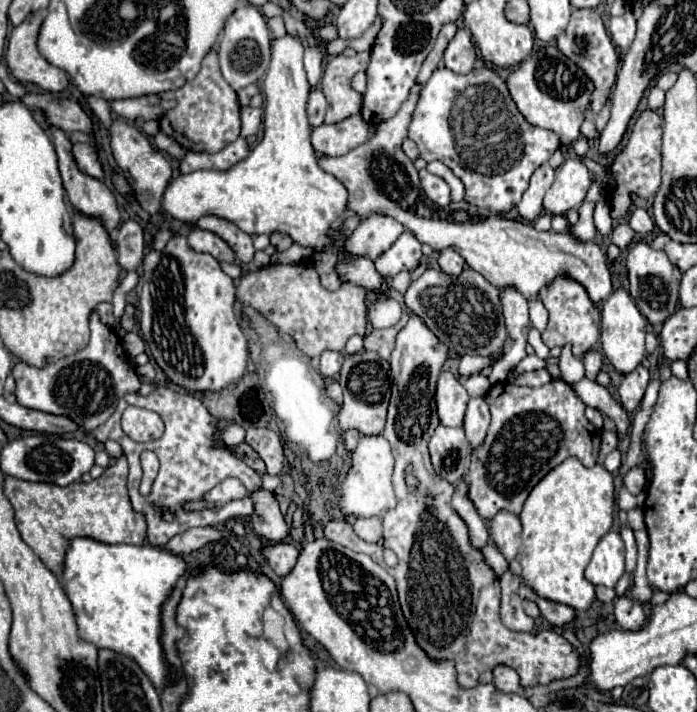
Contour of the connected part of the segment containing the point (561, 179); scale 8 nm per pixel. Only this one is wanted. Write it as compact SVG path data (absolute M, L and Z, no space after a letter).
M566 158L562 166L556 168L556 180L544 196L544 210L552 216L566 214L570 208L584 202L584 194L590 188L588 168L580 158Z

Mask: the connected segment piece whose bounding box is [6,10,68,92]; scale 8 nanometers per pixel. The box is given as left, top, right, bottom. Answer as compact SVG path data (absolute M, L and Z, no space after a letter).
M38 10L28 14L28 18L20 26L12 28L6 48L6 64L20 82L32 82L44 90L60 92L68 86L66 72L44 60L36 48L42 20L44 12Z

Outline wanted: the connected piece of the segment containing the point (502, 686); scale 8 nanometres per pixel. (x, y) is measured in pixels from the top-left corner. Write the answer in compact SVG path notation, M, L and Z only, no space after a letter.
M496 666L492 672L494 672L494 686L500 692L520 692L520 678L510 666Z

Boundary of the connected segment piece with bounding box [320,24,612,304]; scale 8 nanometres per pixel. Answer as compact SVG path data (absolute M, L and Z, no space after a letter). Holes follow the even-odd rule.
M456 24L442 26L434 50L422 64L416 84L410 90L408 100L400 106L396 116L380 122L376 136L368 142L360 144L356 150L350 150L344 156L330 158L322 156L320 166L336 176L348 190L348 206L360 216L370 216L374 212L388 214L396 218L406 230L410 230L422 244L432 246L434 250L452 248L456 250L470 268L480 272L490 284L496 288L504 288L514 284L526 298L538 298L540 288L552 280L556 274L564 272L576 278L588 292L590 300L598 304L608 298L612 292L612 280L608 272L608 258L604 250L596 242L580 242L570 232L540 232L530 224L508 220L502 214L492 214L490 210L472 206L468 202L450 202L448 206L436 206L424 192L420 194L418 170L412 160L402 152L400 144L406 138L406 130L418 100L418 92L422 84L430 78L430 74L440 66L444 48L456 34ZM466 210L472 218L468 222L456 222L454 212Z

